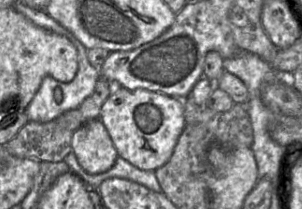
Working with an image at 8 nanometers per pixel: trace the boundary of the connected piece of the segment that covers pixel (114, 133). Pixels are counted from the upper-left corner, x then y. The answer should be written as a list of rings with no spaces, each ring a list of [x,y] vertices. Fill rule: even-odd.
[[[115,87],[102,105],[99,120],[110,136],[118,157],[140,170],[155,172],[171,158],[185,127],[183,100],[142,89],[127,90]]]

